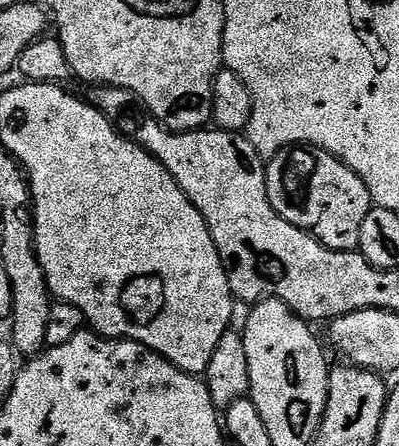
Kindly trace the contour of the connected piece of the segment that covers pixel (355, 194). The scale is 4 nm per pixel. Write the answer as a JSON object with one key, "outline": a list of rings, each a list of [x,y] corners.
{"outline":[[[287,147],[266,161],[266,194],[285,221],[310,233],[329,249],[354,251],[360,239],[360,223],[372,207],[364,179],[340,159],[323,149]]]}

